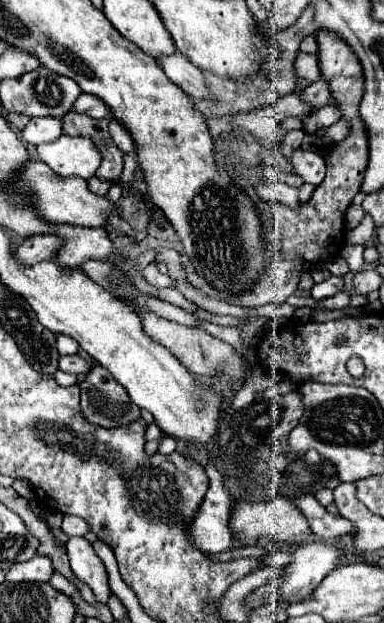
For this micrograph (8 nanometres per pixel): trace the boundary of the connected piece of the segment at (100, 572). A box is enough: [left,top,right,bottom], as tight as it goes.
[66,538,110,604]

